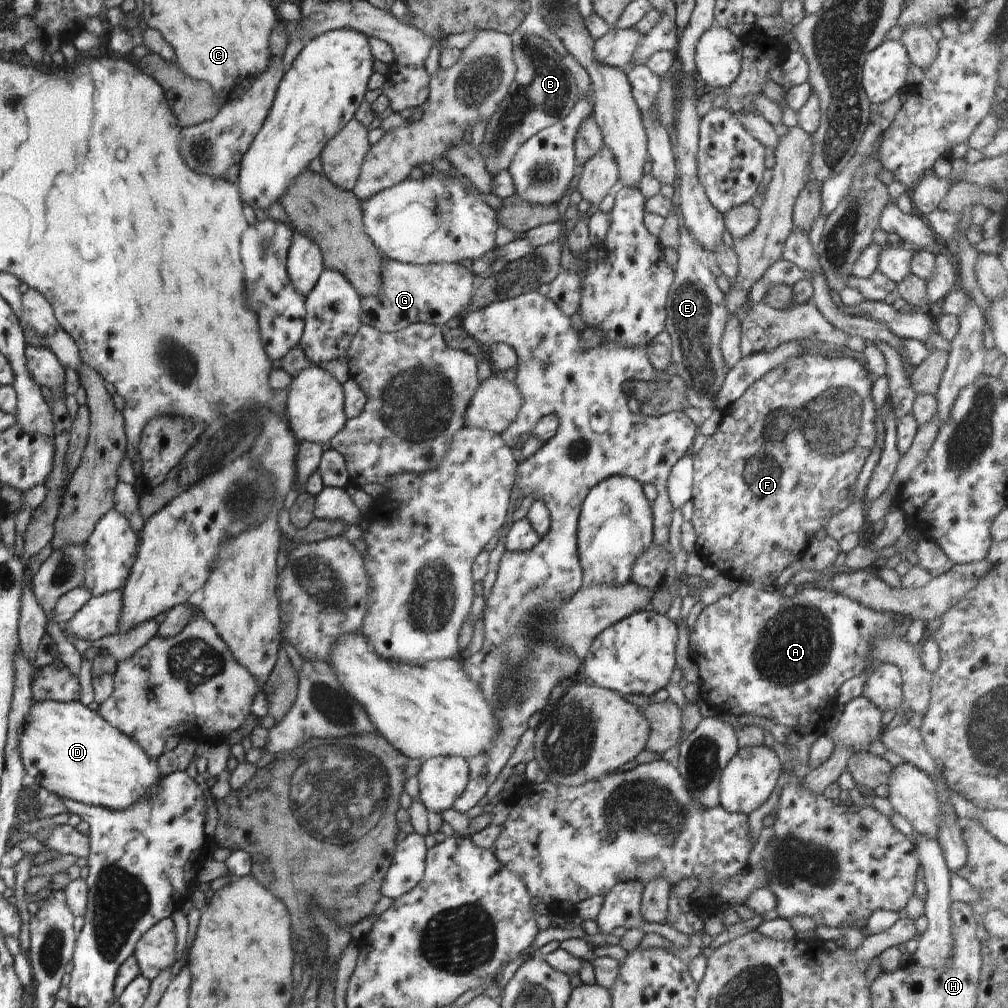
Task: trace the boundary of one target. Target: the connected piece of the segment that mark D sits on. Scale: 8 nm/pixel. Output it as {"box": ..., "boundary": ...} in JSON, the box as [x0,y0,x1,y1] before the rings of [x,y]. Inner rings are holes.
{"box":[17,701,163,810],"boundary":[[[34,701],[26,715],[17,747],[25,771],[35,780],[35,787],[43,786],[61,799],[85,805],[124,810],[149,795],[163,777],[157,762],[145,753],[141,745],[80,701]]]}

